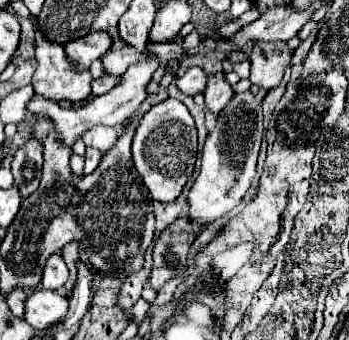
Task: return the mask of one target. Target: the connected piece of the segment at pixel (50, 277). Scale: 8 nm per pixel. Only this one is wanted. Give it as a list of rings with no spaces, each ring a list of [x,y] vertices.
[[[60,253],[50,255],[48,261],[46,261],[46,265],[44,265],[44,277],[42,277],[40,285],[44,289],[56,291],[56,289],[64,287],[66,281],[68,281],[68,267],[66,267],[62,255]]]

